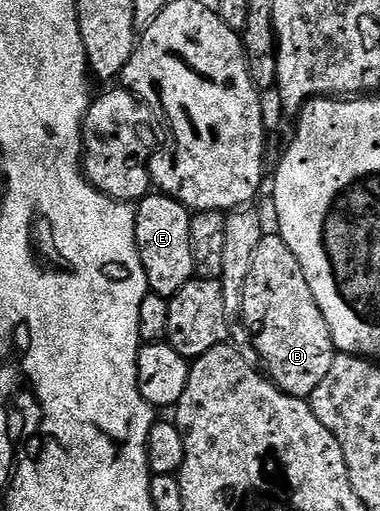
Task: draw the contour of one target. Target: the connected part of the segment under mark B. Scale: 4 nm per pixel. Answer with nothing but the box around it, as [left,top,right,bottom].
[242,234,338,398]

